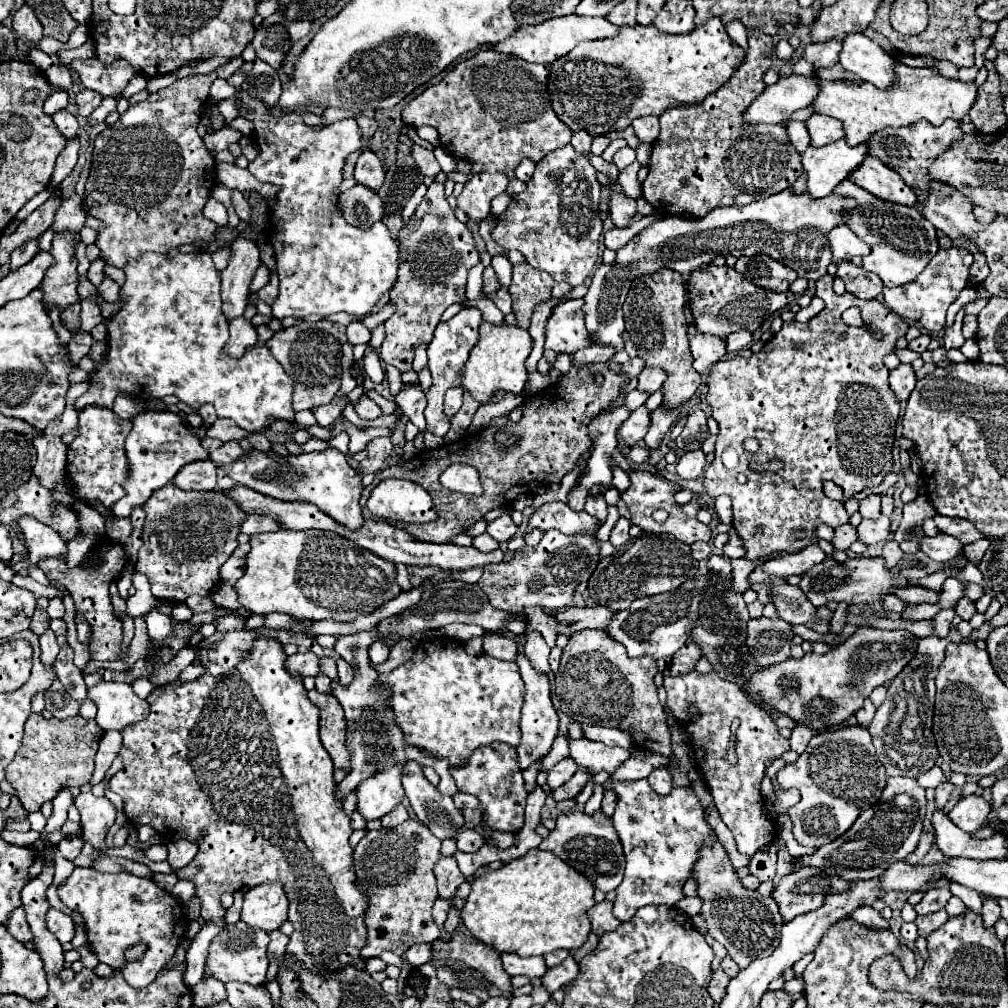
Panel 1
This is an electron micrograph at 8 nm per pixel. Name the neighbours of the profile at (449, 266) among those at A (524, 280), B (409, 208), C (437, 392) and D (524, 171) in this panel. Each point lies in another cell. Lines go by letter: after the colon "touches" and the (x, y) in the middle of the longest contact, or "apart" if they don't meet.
A: apart
B: touches (417, 206)
C: touches (433, 333)
D: apart

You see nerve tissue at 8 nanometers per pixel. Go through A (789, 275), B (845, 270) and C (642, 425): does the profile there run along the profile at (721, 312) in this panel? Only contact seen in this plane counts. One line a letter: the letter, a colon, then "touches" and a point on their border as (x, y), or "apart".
A: touches (755, 284)
B: apart
C: apart

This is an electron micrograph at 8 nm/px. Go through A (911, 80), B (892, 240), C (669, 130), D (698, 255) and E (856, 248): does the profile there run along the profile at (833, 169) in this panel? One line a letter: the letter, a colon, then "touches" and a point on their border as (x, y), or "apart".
A: touches (853, 145)
B: touches (839, 184)
C: touches (801, 163)
D: touches (818, 197)
E: apart

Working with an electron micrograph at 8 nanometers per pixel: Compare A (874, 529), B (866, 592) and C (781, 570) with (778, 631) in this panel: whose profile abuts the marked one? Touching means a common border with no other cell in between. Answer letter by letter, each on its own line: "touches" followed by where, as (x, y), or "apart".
A: apart
B: apart
C: apart

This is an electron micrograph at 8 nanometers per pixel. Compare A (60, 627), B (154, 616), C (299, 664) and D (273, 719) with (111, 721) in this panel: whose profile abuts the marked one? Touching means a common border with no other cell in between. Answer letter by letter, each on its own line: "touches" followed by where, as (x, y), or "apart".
A: apart
B: apart
C: apart
D: touches (140, 721)

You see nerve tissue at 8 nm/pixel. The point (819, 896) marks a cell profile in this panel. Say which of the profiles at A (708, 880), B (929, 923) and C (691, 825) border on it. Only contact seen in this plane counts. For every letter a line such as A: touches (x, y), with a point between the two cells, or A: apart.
A: touches (778, 907)
B: apart
C: apart

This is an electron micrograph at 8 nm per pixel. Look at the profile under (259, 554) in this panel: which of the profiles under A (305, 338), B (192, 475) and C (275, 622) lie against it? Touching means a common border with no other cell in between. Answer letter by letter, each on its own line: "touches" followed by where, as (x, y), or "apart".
A: apart
B: apart
C: touches (281, 612)

